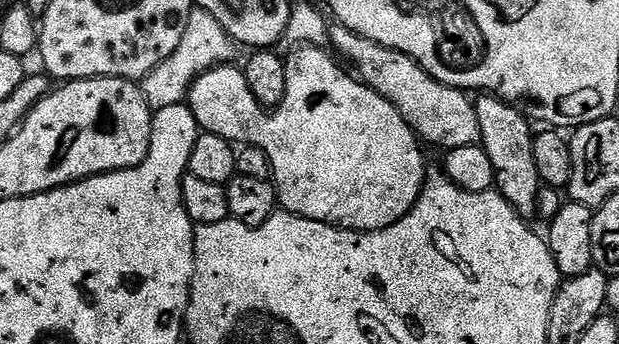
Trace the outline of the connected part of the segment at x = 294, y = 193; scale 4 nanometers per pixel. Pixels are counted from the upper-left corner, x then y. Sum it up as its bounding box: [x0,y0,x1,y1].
[188,47,428,233]

